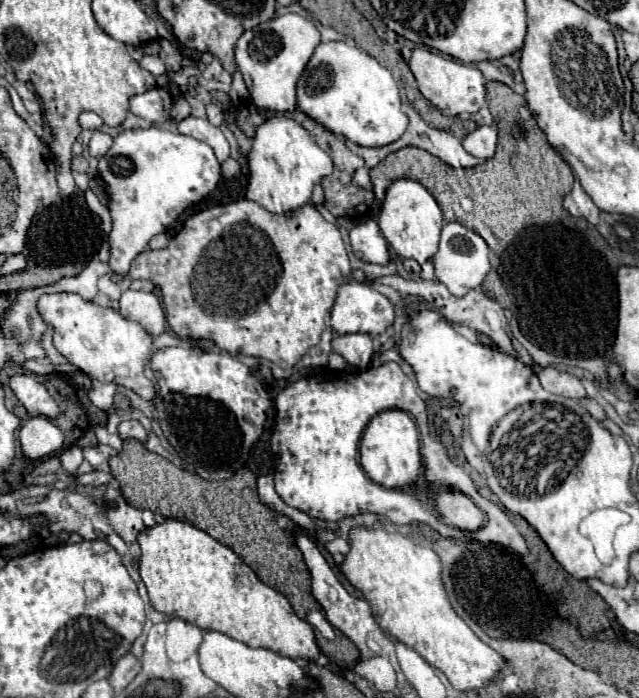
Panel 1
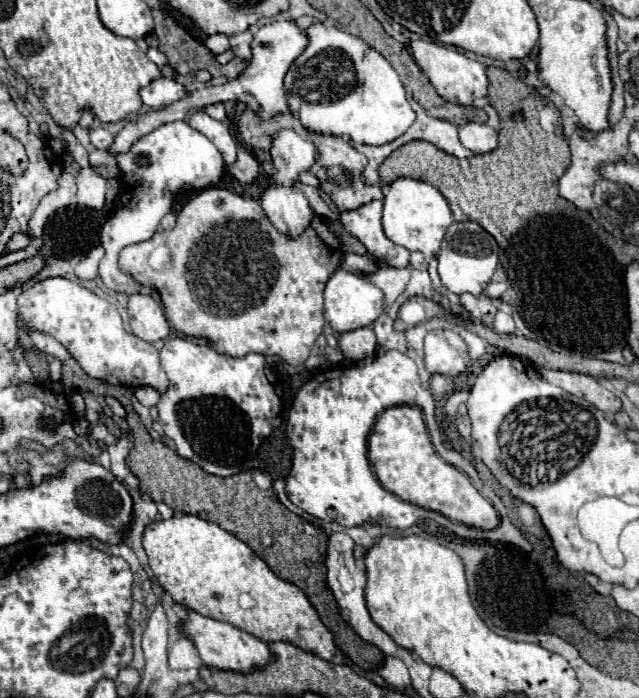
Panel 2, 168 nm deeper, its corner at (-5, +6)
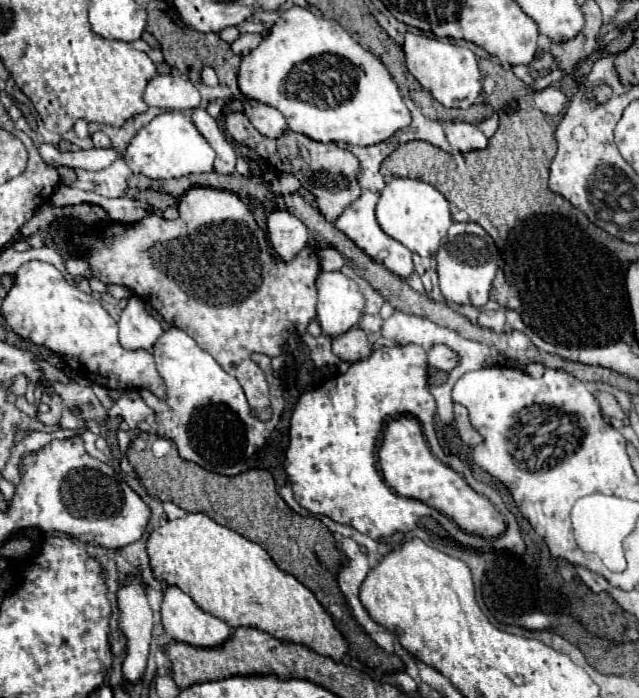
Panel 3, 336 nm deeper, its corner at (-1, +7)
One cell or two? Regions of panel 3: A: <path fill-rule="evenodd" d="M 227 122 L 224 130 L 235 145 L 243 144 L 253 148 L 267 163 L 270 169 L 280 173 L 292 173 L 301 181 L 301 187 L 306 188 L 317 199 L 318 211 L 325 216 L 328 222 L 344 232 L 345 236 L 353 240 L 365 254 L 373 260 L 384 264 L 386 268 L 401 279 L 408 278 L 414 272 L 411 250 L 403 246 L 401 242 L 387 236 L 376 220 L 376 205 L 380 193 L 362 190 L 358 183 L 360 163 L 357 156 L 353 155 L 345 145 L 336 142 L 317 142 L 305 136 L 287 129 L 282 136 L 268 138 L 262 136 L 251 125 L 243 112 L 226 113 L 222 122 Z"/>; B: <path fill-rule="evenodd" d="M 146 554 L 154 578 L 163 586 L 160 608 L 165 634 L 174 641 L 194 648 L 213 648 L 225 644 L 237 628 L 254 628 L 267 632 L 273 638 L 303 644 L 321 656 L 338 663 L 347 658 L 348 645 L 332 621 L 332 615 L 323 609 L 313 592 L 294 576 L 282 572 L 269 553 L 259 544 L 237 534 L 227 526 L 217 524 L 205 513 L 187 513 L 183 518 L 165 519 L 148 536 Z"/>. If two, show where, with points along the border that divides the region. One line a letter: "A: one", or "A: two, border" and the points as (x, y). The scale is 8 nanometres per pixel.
A: two, border (362, 190), (334, 220), (334, 223)
B: two, border (164, 586), (176, 585), (197, 606), (222, 619), (233, 629)

